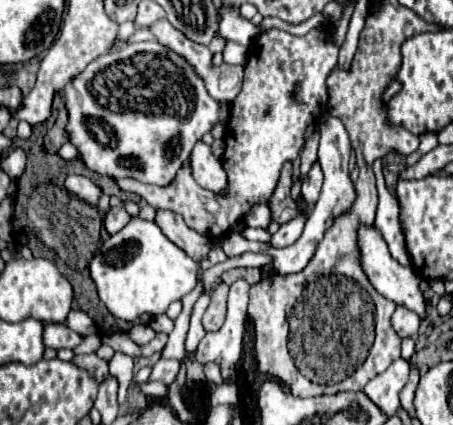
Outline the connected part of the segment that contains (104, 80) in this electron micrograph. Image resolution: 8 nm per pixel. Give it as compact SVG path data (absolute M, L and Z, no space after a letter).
M157 40L129 44L117 52L95 58L81 74L69 80L63 98L69 112L69 122L65 126L67 138L77 146L89 170L111 178L135 178L155 186L169 184L183 160L189 158L193 144L229 118L229 104L213 100L193 68Z

